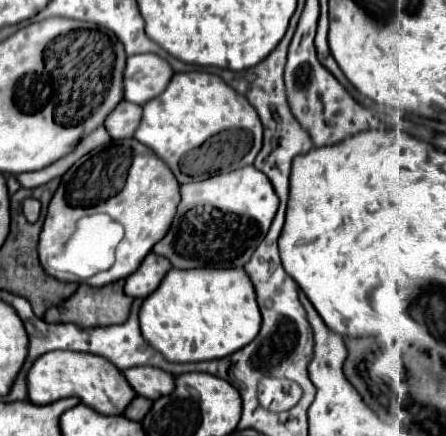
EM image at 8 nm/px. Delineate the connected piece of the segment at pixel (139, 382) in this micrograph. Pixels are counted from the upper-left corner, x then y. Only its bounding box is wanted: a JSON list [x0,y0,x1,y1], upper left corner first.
[125,367,175,401]

